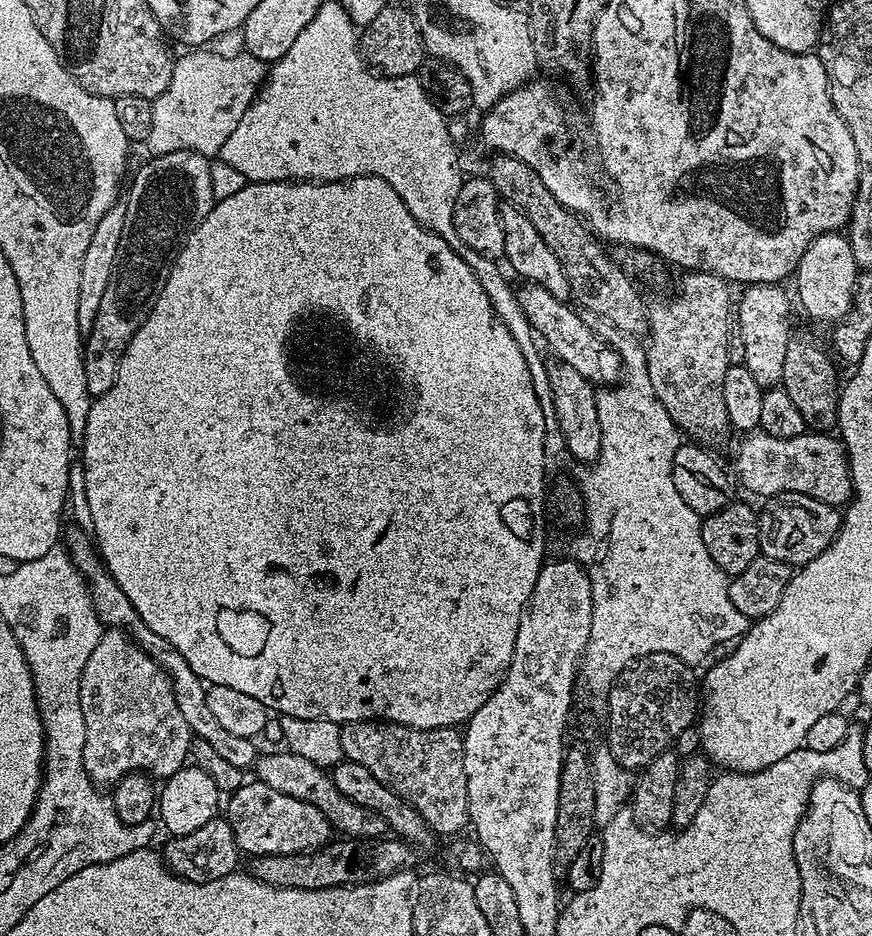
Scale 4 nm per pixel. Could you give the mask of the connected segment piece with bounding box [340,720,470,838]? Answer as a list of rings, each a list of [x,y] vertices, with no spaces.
[[[359,720],[343,725],[340,737],[344,759],[366,766],[378,782],[415,801],[433,833],[452,838],[469,827],[464,737],[455,727],[418,730],[402,724]]]

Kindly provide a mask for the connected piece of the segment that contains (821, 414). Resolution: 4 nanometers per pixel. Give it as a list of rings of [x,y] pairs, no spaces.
[[[793,333],[787,342],[780,380],[780,386],[798,407],[807,427],[823,432],[833,429],[837,423],[840,389],[839,383],[836,384],[831,355],[826,350],[825,352],[810,335]]]

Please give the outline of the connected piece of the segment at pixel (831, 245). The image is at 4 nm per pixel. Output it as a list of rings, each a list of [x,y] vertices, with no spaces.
[[[823,232],[802,254],[800,264],[796,267],[796,296],[800,304],[816,320],[843,321],[844,315],[852,309],[852,299],[856,293],[856,263],[854,250],[847,235],[840,232]]]

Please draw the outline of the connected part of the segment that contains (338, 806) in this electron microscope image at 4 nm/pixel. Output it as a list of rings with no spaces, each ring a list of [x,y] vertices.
[[[281,750],[281,752],[268,752],[257,755],[254,765],[255,779],[259,783],[270,786],[270,790],[278,790],[278,794],[290,794],[290,798],[298,798],[302,802],[310,802],[332,825],[337,833],[348,838],[358,840],[374,840],[383,837],[386,832],[386,821],[377,812],[370,810],[366,806],[358,806],[346,798],[334,786],[331,775],[325,769],[320,768],[310,758],[302,758],[298,754]]]

